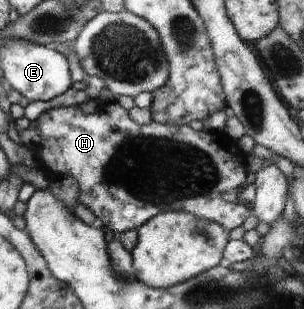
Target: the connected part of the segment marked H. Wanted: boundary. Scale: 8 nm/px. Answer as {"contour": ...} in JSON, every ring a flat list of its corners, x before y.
{"contour":[[116,100,100,102,91,114,76,107,59,107,39,117,37,128,42,144,34,150,37,168,50,177,62,174,72,176,78,184,78,190,81,190,78,192,78,201,81,200,82,206,86,206,98,220,102,220,102,229,109,236,137,230,164,211,184,211,217,222,228,231,242,226,252,213,251,204,236,195,248,178,246,154,240,149,238,141,224,130,196,131,190,125,154,121,150,124,136,124]]}

